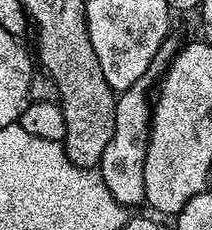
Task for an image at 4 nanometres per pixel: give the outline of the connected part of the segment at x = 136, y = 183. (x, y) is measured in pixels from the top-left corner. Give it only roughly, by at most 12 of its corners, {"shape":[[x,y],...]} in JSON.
{"shape":[[166,37],[151,67],[116,94],[99,170],[113,199],[145,200],[151,90],[183,44]]}

